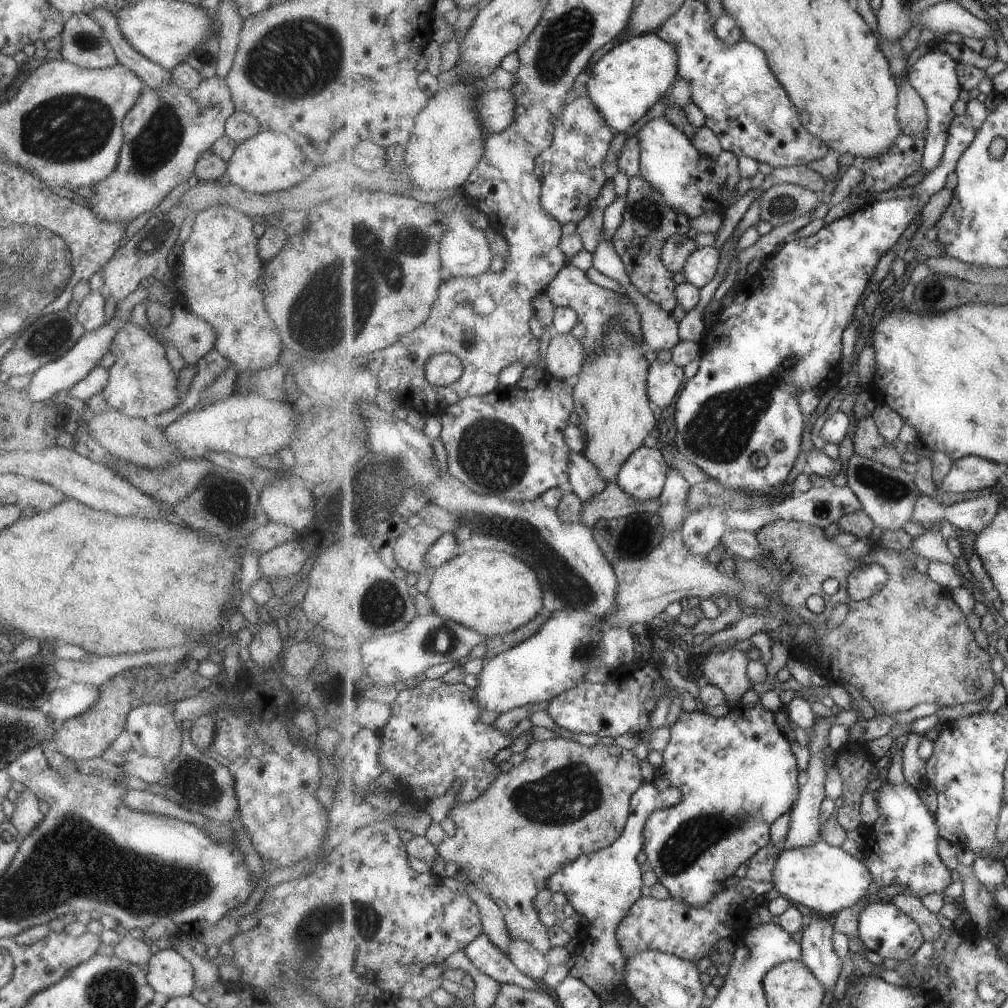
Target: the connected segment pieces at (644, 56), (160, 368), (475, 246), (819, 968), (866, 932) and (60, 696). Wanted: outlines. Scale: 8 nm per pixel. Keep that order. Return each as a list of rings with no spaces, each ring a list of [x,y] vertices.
[[[656,32],[642,34],[624,40],[600,58],[590,72],[587,90],[606,122],[617,133],[626,133],[671,93],[679,69],[680,56],[676,46]]]
[[[132,316],[114,334],[108,352],[114,355],[115,360],[108,368],[108,384],[101,394],[109,407],[130,418],[151,420],[180,403],[180,392],[176,388],[178,374],[168,361],[163,343],[150,336],[144,328],[136,326],[132,322]]]
[[[457,194],[448,201],[444,200],[436,203],[436,206],[440,208],[440,214],[446,216],[448,226],[450,226],[450,232],[444,236],[442,246],[440,246],[440,256],[442,256],[442,268],[444,268],[445,280],[454,280],[454,278],[460,278],[460,276],[476,278],[476,276],[482,276],[482,274],[490,271],[490,266],[492,266],[496,255],[492,251],[490,238],[486,234],[486,229],[478,230],[470,222],[467,208],[472,206],[471,201],[466,196]]]
[[[814,917],[813,923],[805,930],[803,936],[803,962],[808,964],[808,967],[816,974],[816,978],[824,984],[827,991],[834,992],[840,974],[844,970],[844,963],[846,960],[840,957],[834,946],[834,934],[836,934],[835,924],[832,920],[827,918]]]
[[[892,901],[874,902],[864,910],[860,922],[860,935],[869,951],[880,954],[883,958],[908,962],[914,954],[924,946],[927,938],[924,935],[923,928],[908,914],[904,914]]]
[[[68,683],[65,688],[55,689],[48,696],[45,713],[54,720],[54,724],[61,724],[74,716],[80,716],[90,710],[98,702],[99,690],[96,686],[86,686],[82,683]]]

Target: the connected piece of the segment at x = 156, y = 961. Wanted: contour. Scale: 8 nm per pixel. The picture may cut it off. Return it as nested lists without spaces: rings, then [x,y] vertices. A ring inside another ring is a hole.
[[[174,949],[154,954],[145,969],[148,985],[155,992],[166,995],[168,999],[191,996],[195,988],[190,962]]]

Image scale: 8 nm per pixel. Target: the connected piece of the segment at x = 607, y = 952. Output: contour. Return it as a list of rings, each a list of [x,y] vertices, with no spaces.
[[[653,782],[645,783],[632,798],[632,815],[624,834],[608,848],[594,854],[582,854],[568,867],[560,868],[548,882],[548,889],[553,893],[565,894],[575,910],[589,920],[589,934],[594,938],[594,943],[584,944],[583,954],[577,957],[578,964],[571,967],[571,976],[582,978],[605,1001],[616,997],[631,998],[626,988],[628,961],[618,934],[624,920],[631,915],[632,908],[644,897],[644,868],[638,862],[638,856],[646,848],[647,824],[656,810],[672,808],[680,804],[682,798],[682,790],[676,786],[660,791]]]

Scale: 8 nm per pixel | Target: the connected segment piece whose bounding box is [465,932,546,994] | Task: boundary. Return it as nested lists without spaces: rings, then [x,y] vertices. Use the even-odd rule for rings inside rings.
[[[482,932],[465,952],[480,971],[504,984],[517,985],[542,994],[546,992],[546,985],[521,972],[509,954],[502,951],[486,932]]]

